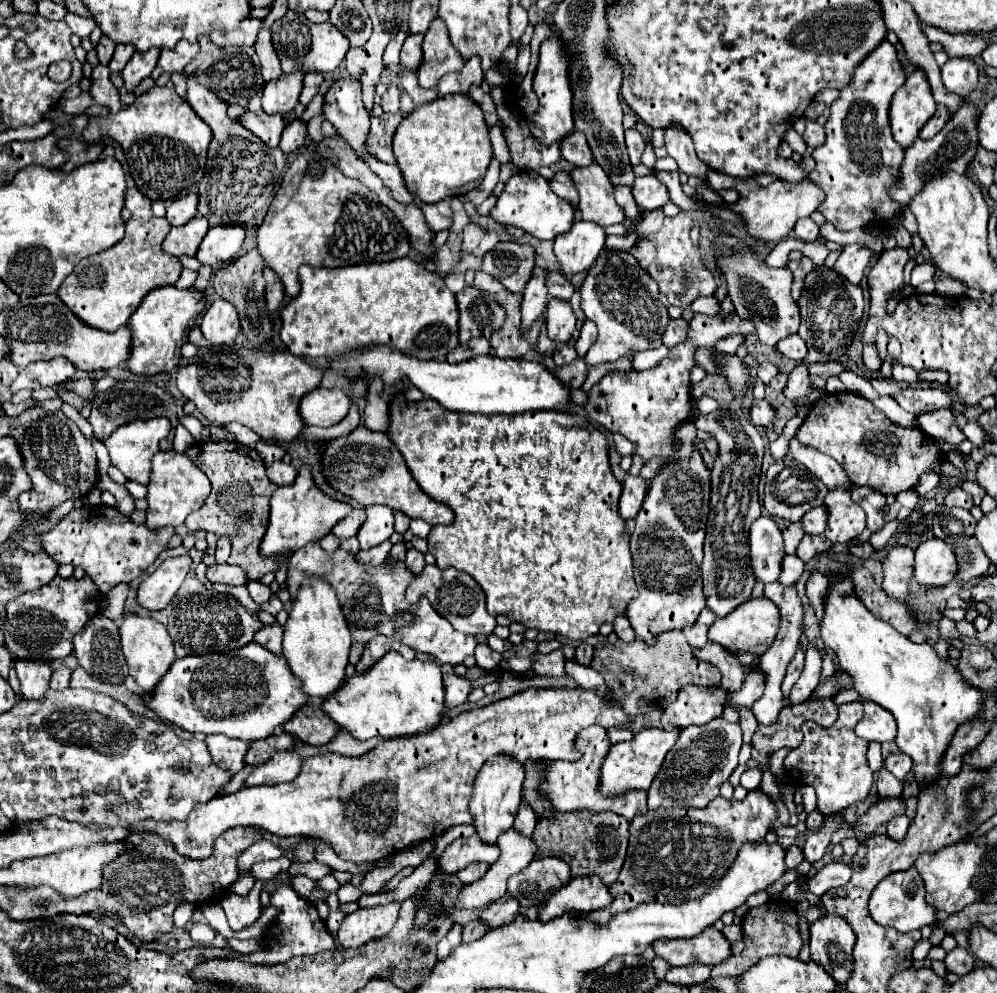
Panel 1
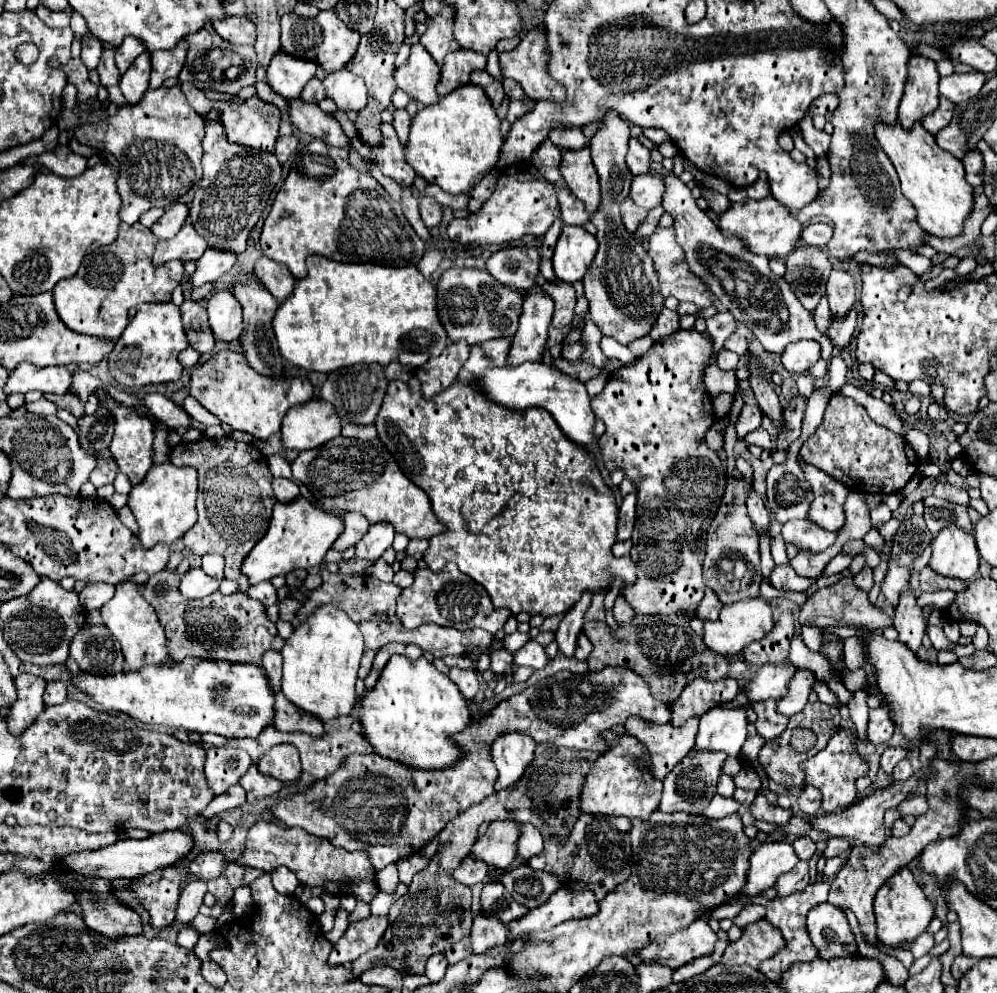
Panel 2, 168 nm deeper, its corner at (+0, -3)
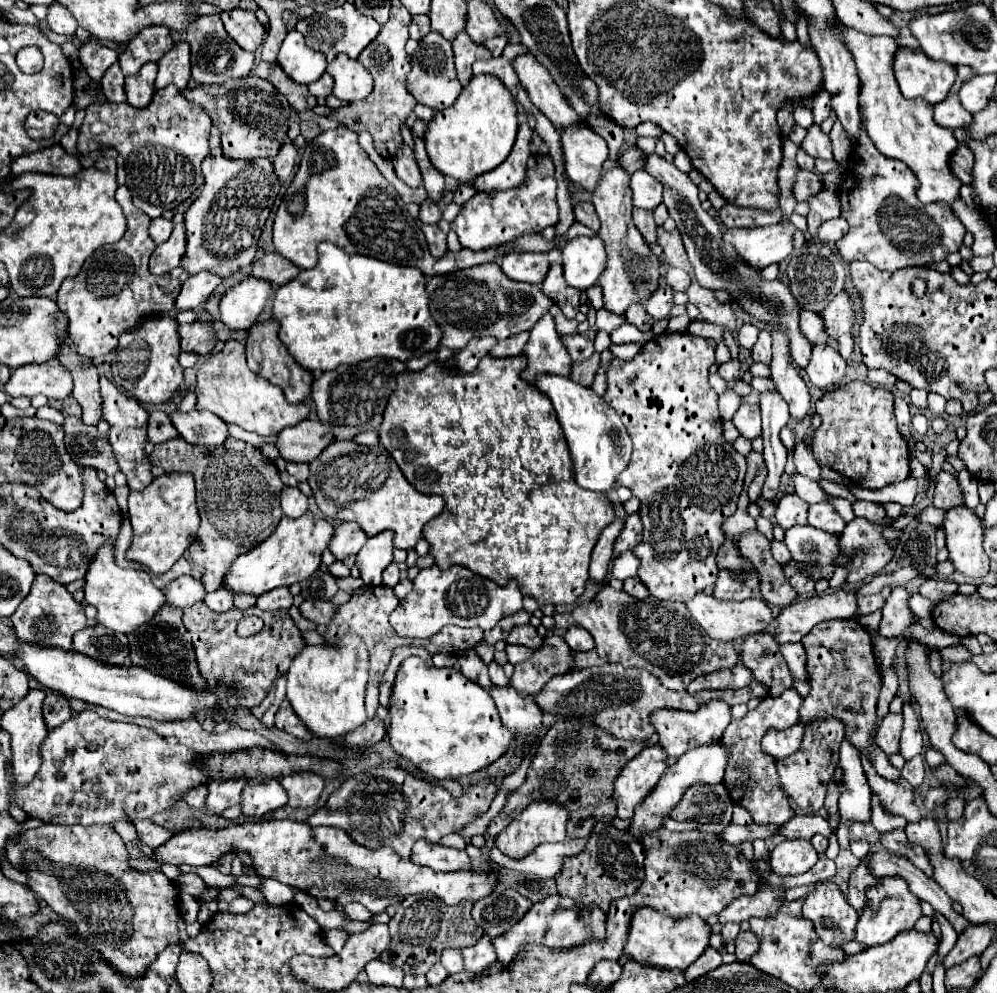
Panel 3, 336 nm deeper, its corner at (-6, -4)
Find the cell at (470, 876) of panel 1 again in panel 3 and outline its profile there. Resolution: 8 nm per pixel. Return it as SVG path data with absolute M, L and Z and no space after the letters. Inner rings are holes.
M417 840L413 844L411 860L421 866L429 866L437 872L449 872L457 868L471 868L471 860L465 850L453 850L443 844L433 844L427 840Z

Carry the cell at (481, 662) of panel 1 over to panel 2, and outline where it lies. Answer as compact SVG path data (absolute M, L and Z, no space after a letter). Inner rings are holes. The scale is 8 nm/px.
M499 649L499 651L493 651L491 655L491 671L497 673L497 675L503 675L513 663L511 663L511 653L507 653L505 649Z

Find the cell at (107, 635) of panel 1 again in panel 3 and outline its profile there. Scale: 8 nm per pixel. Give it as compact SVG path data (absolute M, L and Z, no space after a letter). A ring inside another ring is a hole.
M97 624L73 636L73 650L105 664L123 664L129 654L129 644L125 634L109 632L109 628Z

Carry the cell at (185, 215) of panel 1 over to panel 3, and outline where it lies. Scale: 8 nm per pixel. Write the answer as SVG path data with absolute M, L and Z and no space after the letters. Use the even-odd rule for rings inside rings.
M175 214L173 220L165 220L165 218L153 218L151 226L149 226L149 236L155 244L163 244L171 232L173 232L173 224L183 222L183 214Z

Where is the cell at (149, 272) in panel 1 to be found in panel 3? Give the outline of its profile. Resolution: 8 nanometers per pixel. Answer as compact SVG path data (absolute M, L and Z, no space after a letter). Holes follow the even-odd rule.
M119 186L115 198L127 218L125 236L115 244L107 244L95 250L85 260L81 272L75 278L63 280L57 294L57 306L69 322L69 340L81 356L89 358L103 356L115 350L119 336L133 330L145 318L171 312L175 308L173 300L177 298L177 292L181 288L179 280L169 276L153 276L147 268L149 256L155 250L155 244L147 232L151 218L133 206L127 186Z

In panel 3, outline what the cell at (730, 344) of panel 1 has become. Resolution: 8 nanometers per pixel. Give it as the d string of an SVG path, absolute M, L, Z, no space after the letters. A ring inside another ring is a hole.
M743 324L741 330L737 332L737 342L741 348L753 348L753 344L757 342L757 332L759 328L753 324Z

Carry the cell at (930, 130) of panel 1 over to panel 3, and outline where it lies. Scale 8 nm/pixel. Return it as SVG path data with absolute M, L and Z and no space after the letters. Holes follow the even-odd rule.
M949 94L943 102L935 104L935 114L933 114L933 120L937 124L943 124L945 128L963 128L963 126L969 126L973 122L973 116L971 112L967 112L961 102L959 102L959 96L957 94Z

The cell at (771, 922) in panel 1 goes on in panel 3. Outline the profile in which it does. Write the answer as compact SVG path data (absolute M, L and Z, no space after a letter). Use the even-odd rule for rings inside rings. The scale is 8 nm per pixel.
M751 930L747 932L739 932L737 940L735 940L735 956L739 962L747 962L749 956L753 956L753 952L757 952L757 938L753 936Z

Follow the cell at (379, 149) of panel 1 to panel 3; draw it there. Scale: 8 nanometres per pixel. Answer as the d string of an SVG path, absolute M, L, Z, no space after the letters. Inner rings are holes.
M401 146L401 150L397 152L397 156L393 158L393 166L397 176L411 188L417 188L423 184L421 180L421 172L417 166L417 160L413 156L413 150L409 146Z

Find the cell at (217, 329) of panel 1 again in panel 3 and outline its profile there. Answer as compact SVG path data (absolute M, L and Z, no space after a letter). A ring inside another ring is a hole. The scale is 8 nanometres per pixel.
M255 276L245 278L221 296L221 322L235 330L251 328L257 316L263 312L271 292L273 284L269 284L269 280L261 280Z

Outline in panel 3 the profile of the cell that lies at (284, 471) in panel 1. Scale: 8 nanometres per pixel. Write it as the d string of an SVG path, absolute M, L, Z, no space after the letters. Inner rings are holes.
M285 486L281 490L281 508L285 516L299 518L307 512L307 496L297 486Z

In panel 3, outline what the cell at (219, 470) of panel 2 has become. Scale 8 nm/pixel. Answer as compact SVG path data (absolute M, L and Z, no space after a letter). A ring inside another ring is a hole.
M229 436L217 448L193 448L181 438L157 444L149 456L151 464L161 466L165 472L191 472L197 484L197 508L201 526L195 542L189 546L191 560L205 568L205 592L215 592L221 586L221 576L229 564L243 552L261 544L277 528L283 512L279 506L279 492L285 486L279 478L277 466L261 456L261 452Z

